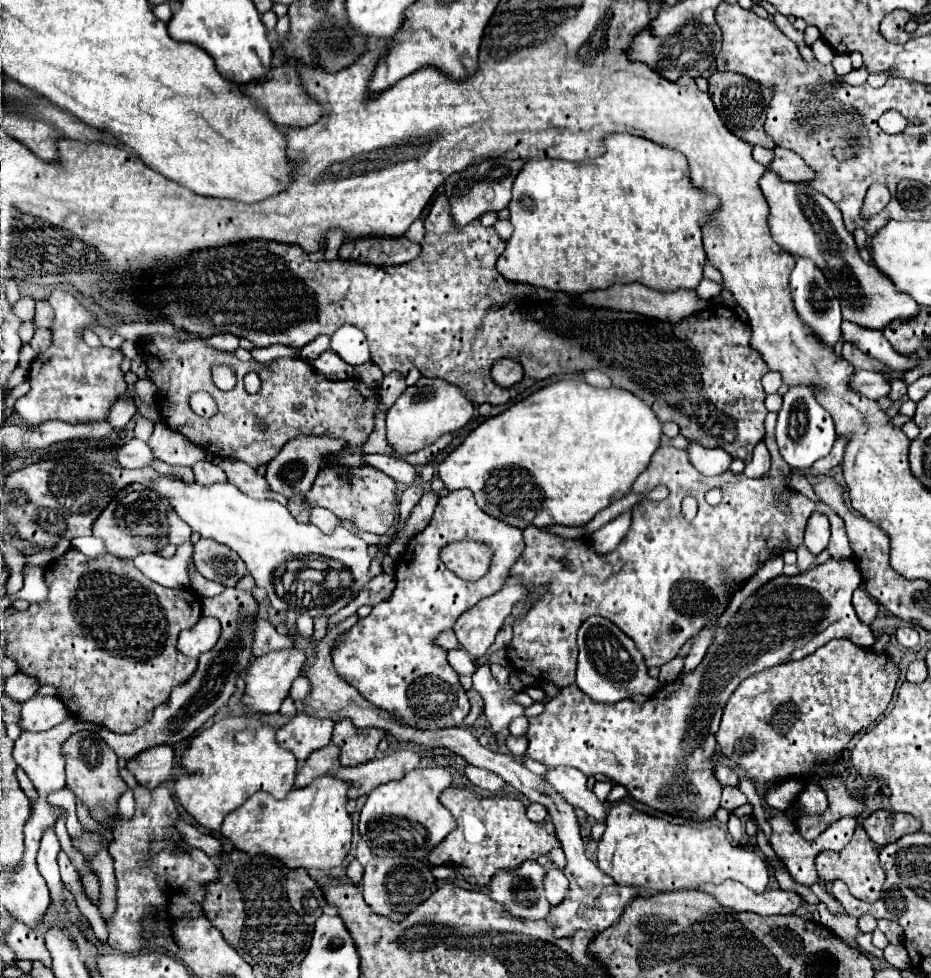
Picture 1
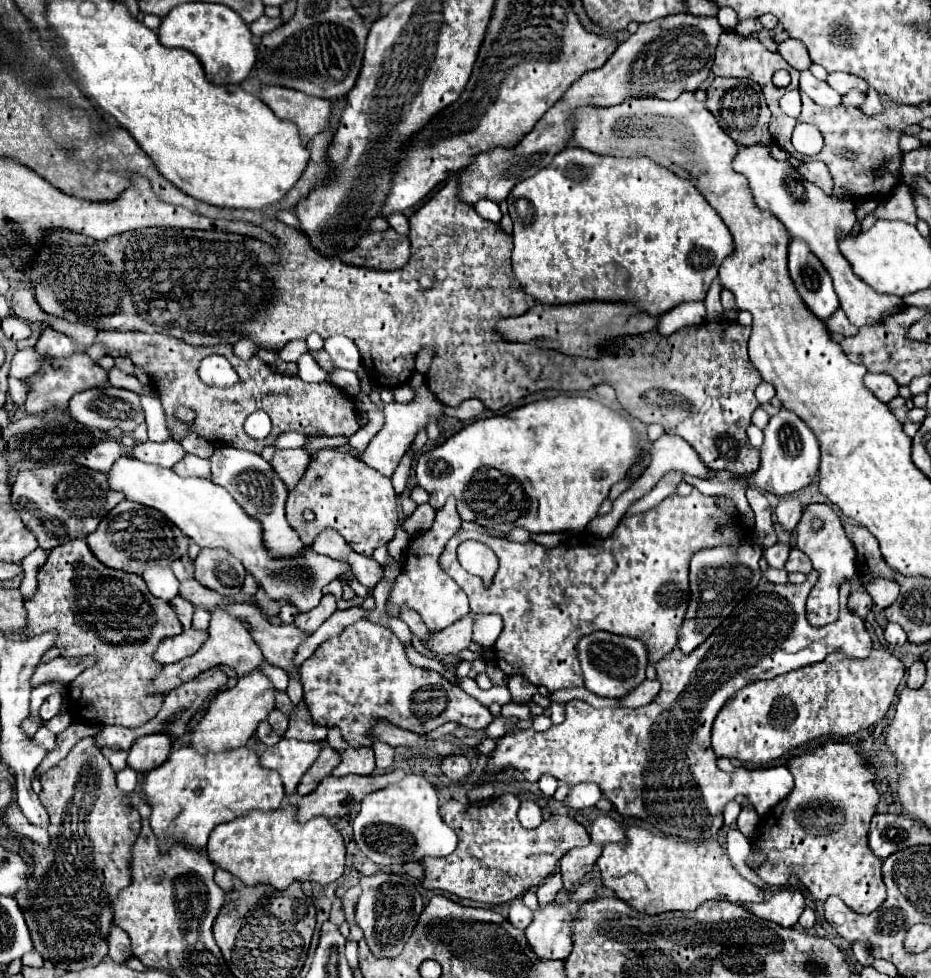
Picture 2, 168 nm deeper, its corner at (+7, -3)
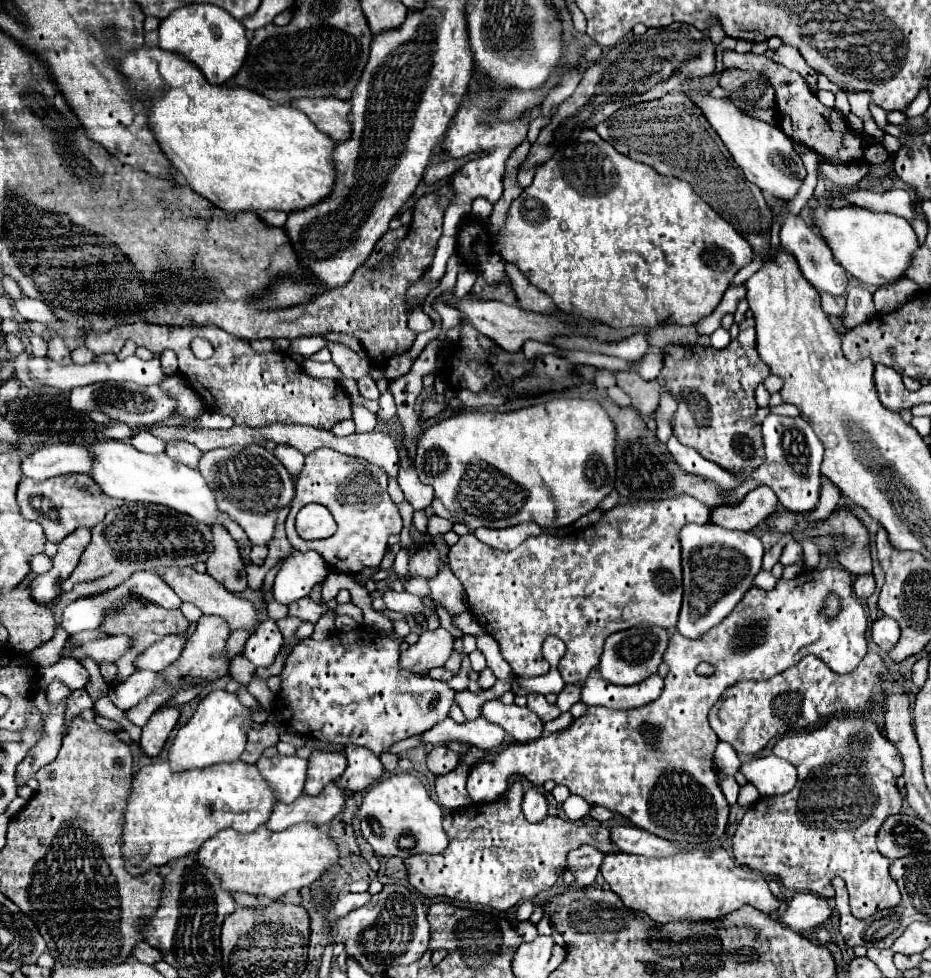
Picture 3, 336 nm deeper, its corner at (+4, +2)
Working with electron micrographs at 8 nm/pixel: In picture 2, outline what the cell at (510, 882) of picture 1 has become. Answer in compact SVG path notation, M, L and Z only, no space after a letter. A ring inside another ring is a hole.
M515 898L513 902L509 902L509 922L515 926L515 928L521 928L525 930L533 920L533 912L523 906L521 898Z

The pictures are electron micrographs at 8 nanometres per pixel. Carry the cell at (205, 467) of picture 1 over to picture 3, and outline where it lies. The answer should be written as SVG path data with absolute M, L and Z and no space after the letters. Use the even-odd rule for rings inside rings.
M170 441L166 445L166 455L172 457L174 461L182 463L182 465L188 465L188 467L198 467L198 461L200 457L204 455L200 449L196 449L196 445L188 443L188 441Z

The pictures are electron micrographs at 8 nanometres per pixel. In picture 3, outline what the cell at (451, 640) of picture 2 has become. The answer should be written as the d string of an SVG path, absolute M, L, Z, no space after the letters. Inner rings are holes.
M444 627L424 631L418 643L410 645L400 655L400 667L424 675L432 667L442 667L454 651L454 635Z

